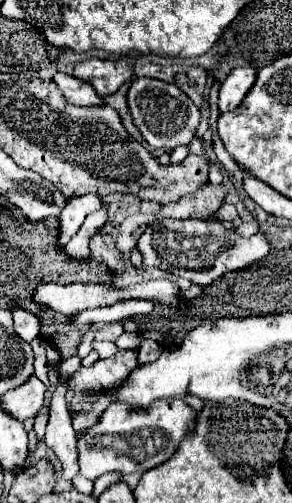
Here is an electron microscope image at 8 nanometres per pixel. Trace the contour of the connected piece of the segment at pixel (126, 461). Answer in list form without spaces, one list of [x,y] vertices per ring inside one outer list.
[[[156,399],[148,407],[132,407],[128,403],[112,403],[104,415],[102,423],[94,425],[86,435],[78,439],[78,459],[82,475],[90,481],[96,477],[118,471],[122,475],[148,471],[174,455],[180,441],[194,431],[196,411],[182,399]]]

